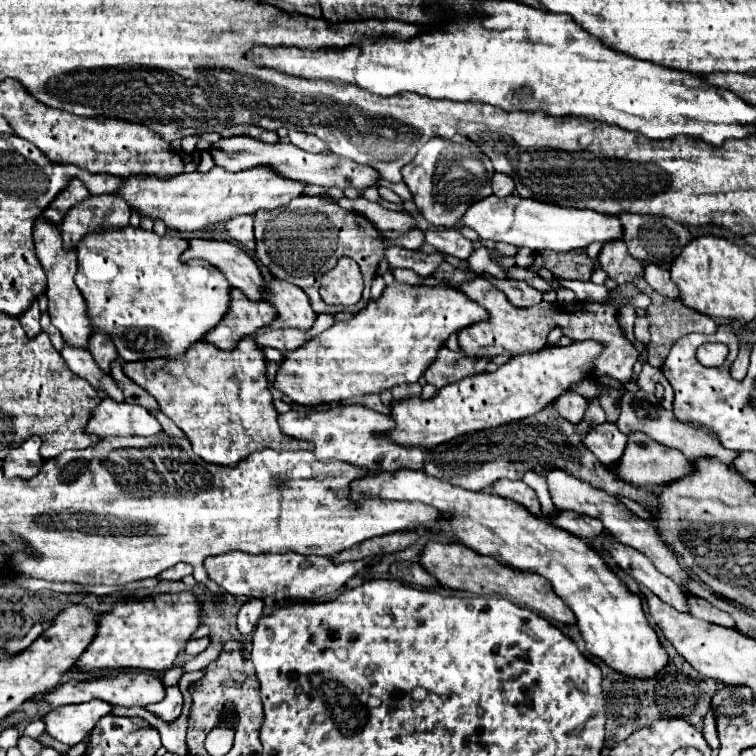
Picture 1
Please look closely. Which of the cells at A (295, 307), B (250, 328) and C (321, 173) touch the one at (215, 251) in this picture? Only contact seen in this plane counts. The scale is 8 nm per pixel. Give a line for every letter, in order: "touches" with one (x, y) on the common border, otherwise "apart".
A: touches (268, 289)
B: touches (247, 296)
C: apart

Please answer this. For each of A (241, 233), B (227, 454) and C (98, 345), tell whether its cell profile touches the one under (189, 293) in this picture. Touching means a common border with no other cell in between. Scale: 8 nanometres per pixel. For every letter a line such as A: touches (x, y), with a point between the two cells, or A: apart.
A: apart
B: touches (164, 357)
C: touches (111, 340)

